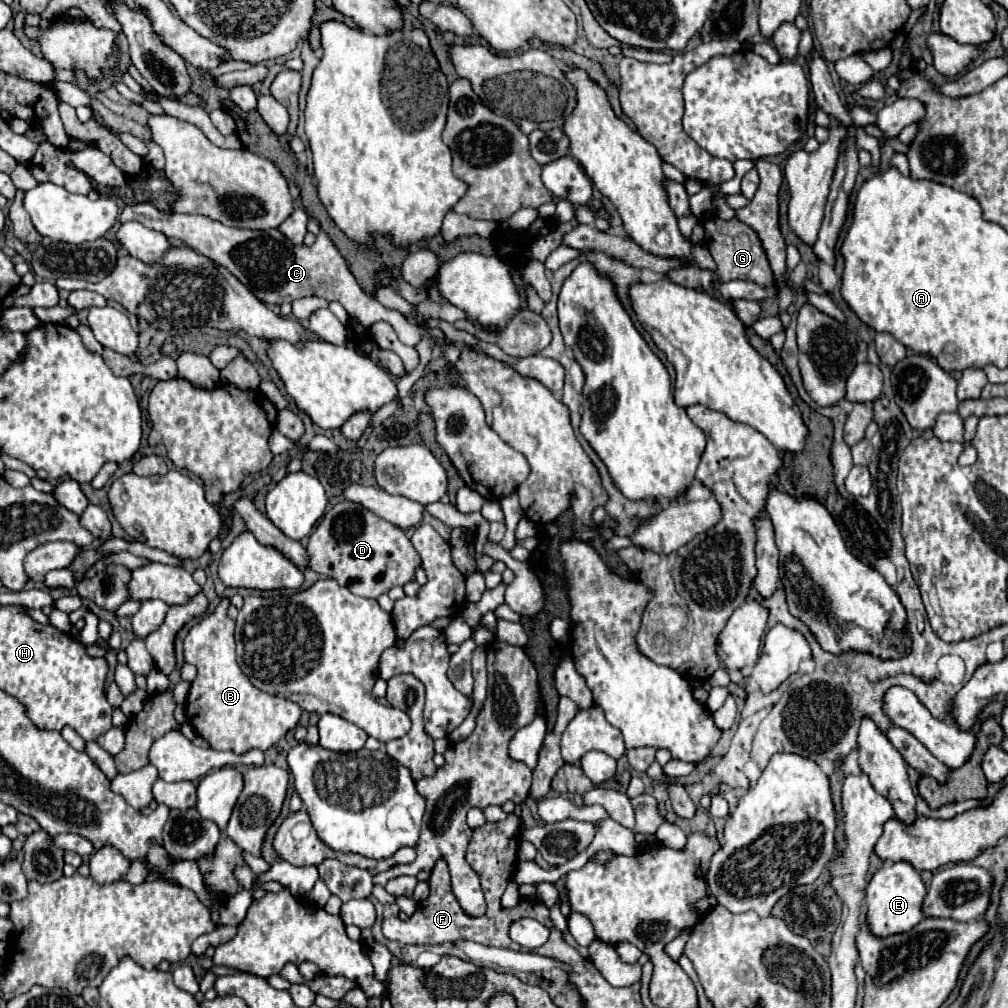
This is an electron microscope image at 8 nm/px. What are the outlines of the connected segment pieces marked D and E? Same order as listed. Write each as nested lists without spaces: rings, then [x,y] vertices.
[[[340,501],[324,515],[310,535],[306,551],[310,555],[310,569],[336,579],[354,595],[372,599],[388,593],[394,585],[404,585],[414,579],[414,569],[420,565],[418,553],[400,527],[352,501]]]
[[[898,861],[882,865],[866,887],[866,921],[870,931],[874,935],[892,935],[900,931],[910,931],[924,917],[920,911],[924,891],[926,885],[920,877],[920,871],[916,871],[912,863]]]

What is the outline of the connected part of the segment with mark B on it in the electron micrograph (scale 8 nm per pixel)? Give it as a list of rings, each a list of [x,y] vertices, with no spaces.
[[[224,597],[214,613],[192,625],[184,637],[184,661],[196,665],[198,669],[198,675],[188,691],[186,717],[194,731],[216,751],[244,753],[254,747],[266,751],[276,745],[288,729],[298,725],[302,709],[288,699],[260,691],[242,673],[236,661],[234,619],[228,617],[228,607],[230,599]]]

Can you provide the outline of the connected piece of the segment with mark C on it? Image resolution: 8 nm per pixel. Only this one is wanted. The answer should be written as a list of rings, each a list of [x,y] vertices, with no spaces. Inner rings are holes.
[[[138,203],[132,207],[124,207],[120,213],[120,221],[138,221],[148,229],[162,231],[166,237],[186,243],[192,249],[200,251],[202,255],[208,255],[218,265],[224,265],[236,275],[260,301],[264,303],[292,303],[294,299],[316,295],[324,297],[326,301],[340,301],[342,307],[350,313],[350,317],[356,317],[364,327],[372,327],[378,321],[386,321],[394,327],[400,341],[404,345],[416,347],[422,339],[428,337],[428,329],[422,325],[410,323],[404,315],[400,315],[394,309],[386,309],[380,305],[374,297],[368,297],[360,285],[356,283],[354,275],[350,273],[344,257],[334,251],[334,245],[330,237],[320,231],[314,245],[296,245],[286,235],[282,235],[278,229],[270,231],[240,231],[232,227],[224,227],[218,221],[212,221],[202,215],[180,215],[180,213],[162,213],[150,203]]]

